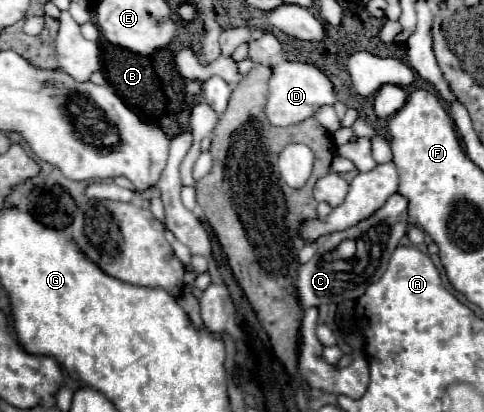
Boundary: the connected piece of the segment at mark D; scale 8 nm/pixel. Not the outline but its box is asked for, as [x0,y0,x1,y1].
[267,61,335,125]

